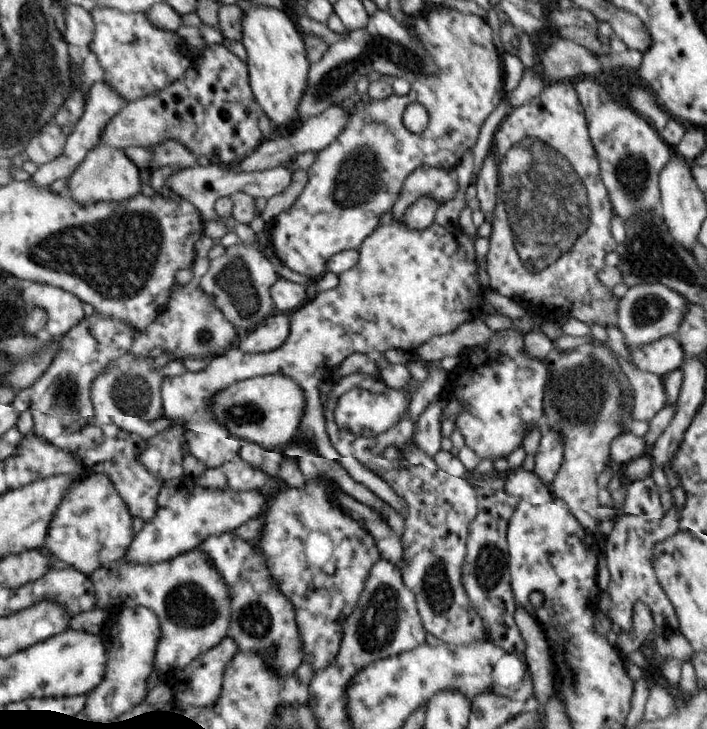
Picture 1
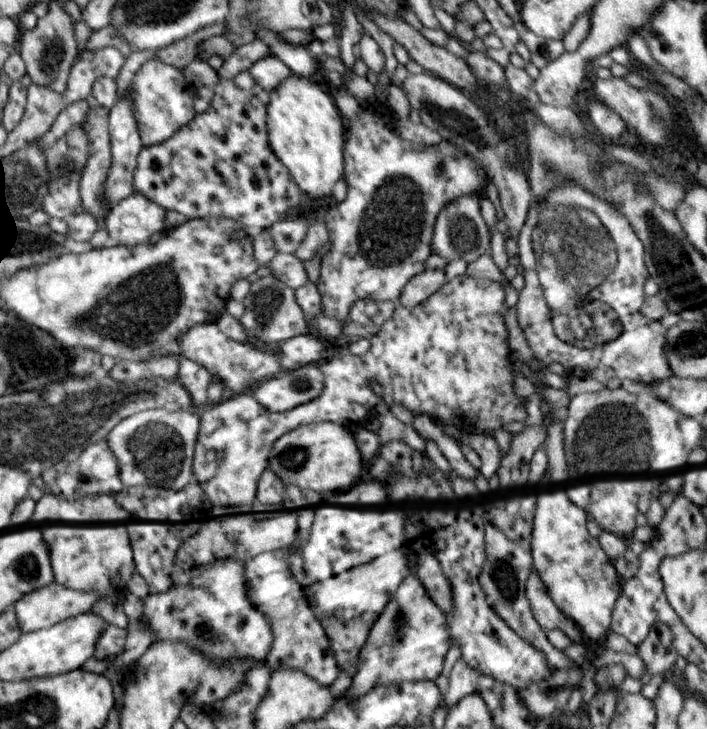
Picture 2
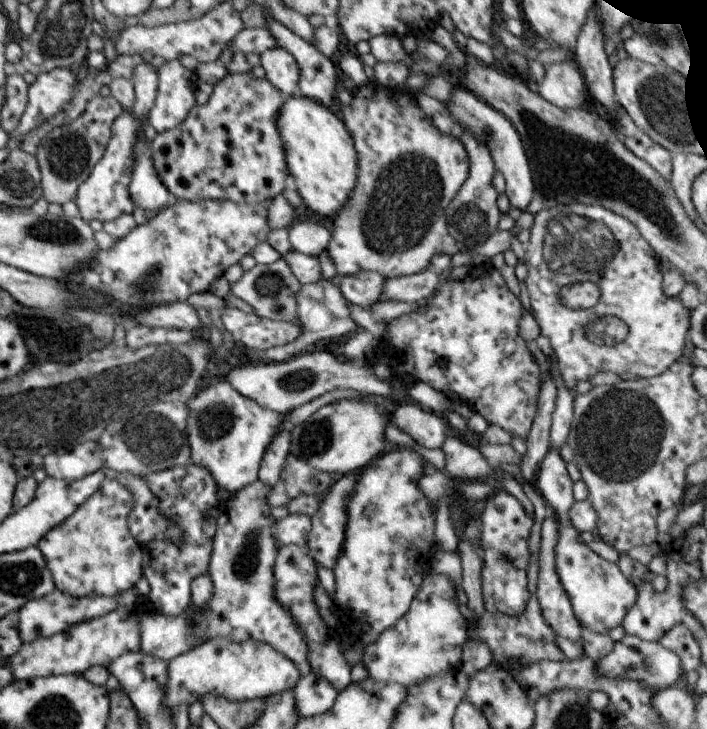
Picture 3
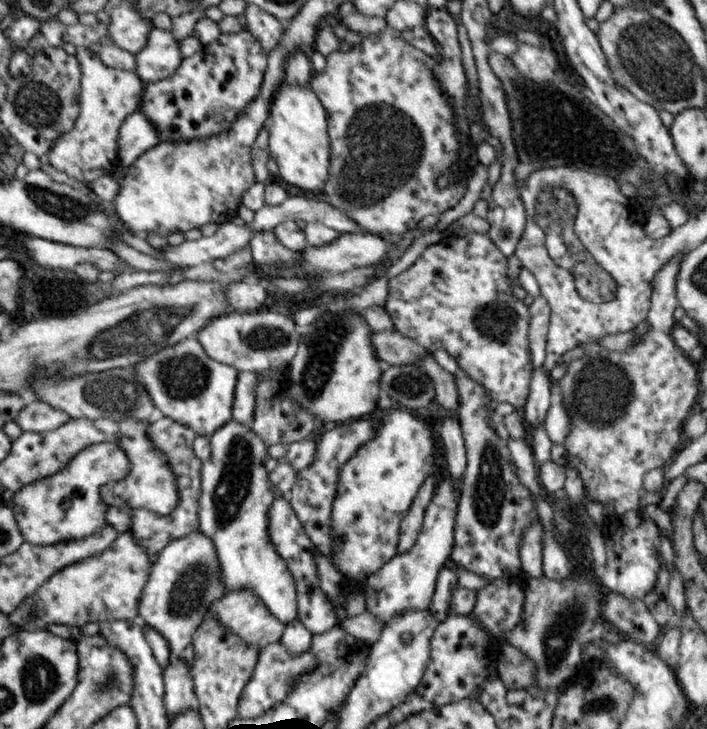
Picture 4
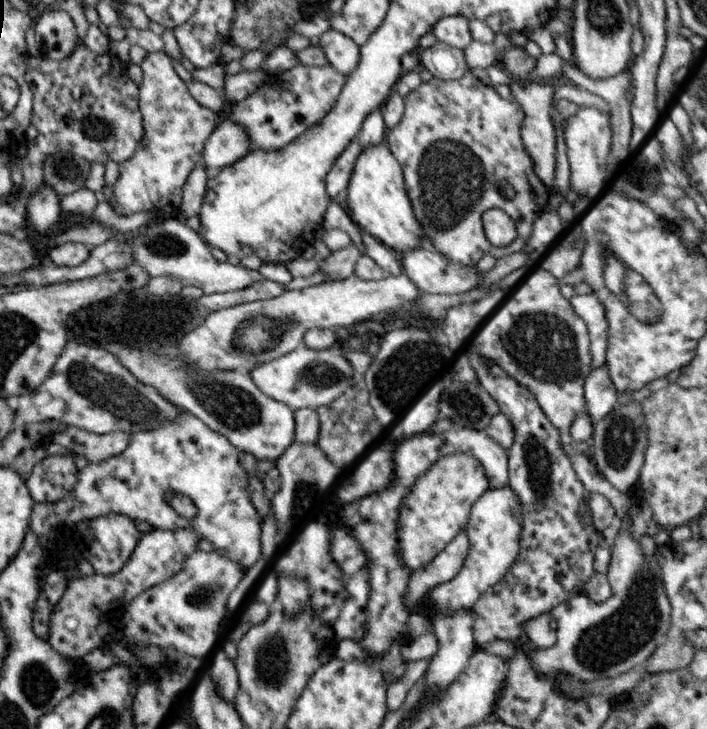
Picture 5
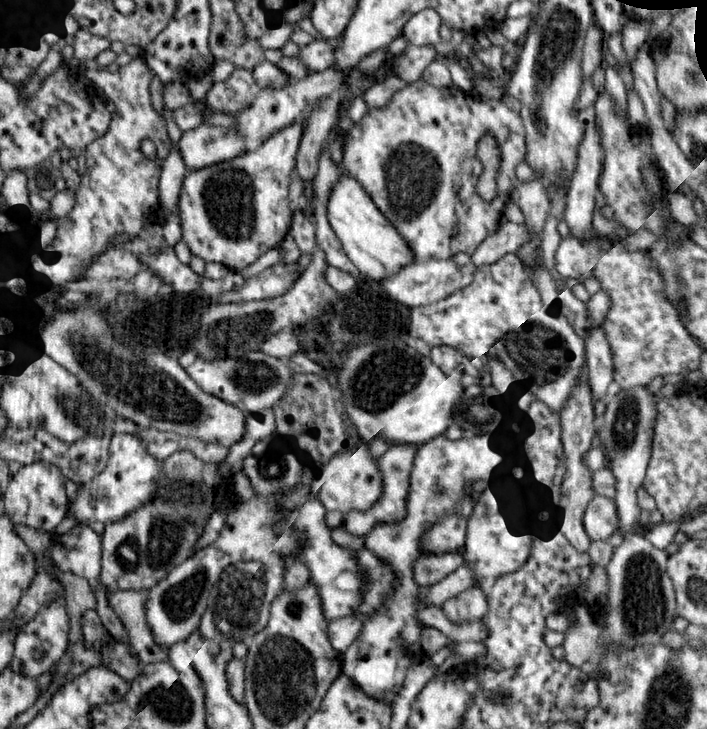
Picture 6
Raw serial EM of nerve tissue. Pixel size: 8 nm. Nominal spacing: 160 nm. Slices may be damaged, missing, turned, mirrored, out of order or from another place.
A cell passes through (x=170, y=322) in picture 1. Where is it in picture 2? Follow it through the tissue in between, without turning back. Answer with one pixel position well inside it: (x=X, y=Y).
(x=240, y=366)

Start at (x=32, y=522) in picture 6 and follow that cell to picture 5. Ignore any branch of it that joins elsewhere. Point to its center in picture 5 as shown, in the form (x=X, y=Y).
(x=53, y=479)

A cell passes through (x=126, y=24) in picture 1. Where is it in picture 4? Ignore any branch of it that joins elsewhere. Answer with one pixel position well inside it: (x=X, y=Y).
(x=162, y=56)

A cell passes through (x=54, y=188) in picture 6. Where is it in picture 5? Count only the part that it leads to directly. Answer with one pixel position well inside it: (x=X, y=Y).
(x=68, y=173)

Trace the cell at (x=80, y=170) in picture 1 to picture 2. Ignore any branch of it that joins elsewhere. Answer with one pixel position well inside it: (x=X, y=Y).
(x=134, y=221)

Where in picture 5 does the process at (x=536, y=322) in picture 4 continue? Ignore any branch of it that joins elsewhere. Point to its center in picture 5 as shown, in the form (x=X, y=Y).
(x=589, y=307)

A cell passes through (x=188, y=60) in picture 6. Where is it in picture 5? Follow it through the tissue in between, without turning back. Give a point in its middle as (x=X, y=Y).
(x=202, y=40)

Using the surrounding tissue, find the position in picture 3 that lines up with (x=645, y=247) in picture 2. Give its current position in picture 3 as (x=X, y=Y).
(x=644, y=243)

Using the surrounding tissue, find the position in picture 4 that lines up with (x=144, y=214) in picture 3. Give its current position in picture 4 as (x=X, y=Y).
(x=116, y=174)

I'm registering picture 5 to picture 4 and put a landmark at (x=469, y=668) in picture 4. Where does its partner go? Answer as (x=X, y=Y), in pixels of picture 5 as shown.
(x=509, y=695)

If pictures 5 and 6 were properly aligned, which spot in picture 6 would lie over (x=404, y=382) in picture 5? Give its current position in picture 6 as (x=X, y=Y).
(x=361, y=386)

